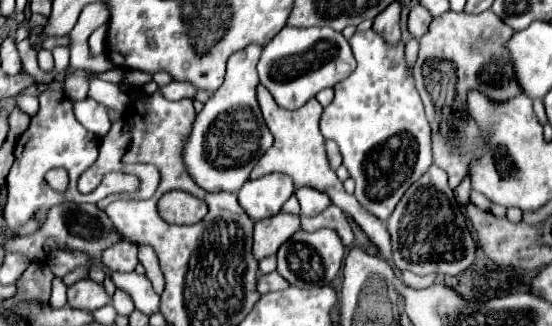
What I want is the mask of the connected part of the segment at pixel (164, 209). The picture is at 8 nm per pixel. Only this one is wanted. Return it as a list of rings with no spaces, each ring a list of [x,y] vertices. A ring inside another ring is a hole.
[[[182,190],[164,194],[158,208],[160,216],[170,224],[196,224],[208,212],[208,204],[204,200]]]

